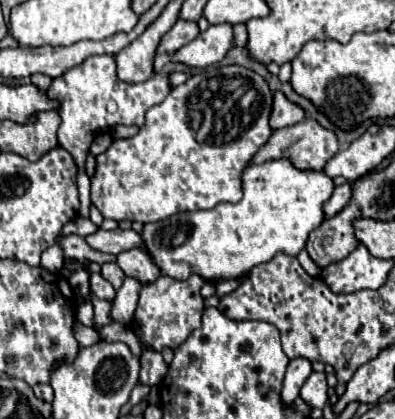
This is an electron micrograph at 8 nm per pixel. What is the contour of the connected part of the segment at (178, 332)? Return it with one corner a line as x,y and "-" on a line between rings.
196,274
188,277
186,281
178,281
178,279
164,275
164,277
158,277
154,283
144,285
140,291
138,309
134,315
134,321
140,323
140,329
138,329
140,343
144,343
156,351
162,351
164,347
176,349
176,345
180,345
188,337
188,333
192,333
192,329
198,329
200,317
204,311
200,287
206,282

